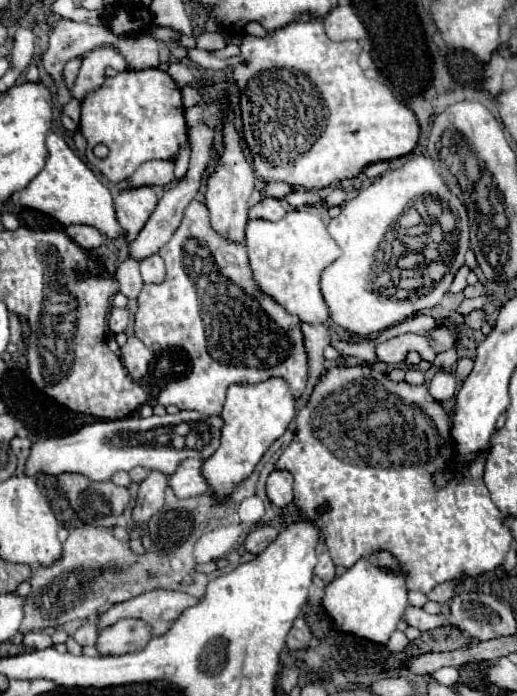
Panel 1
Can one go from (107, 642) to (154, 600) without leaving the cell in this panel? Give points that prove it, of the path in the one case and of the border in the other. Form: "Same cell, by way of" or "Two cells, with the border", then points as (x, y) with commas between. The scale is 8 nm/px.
Two cells, with the border (99, 629), (107, 628), (124, 618), (141, 618), (152, 626), (155, 637)

